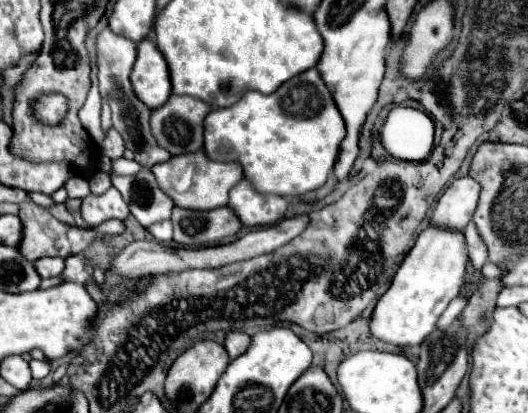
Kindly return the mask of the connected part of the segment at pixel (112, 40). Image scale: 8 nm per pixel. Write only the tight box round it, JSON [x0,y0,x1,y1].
[97,28,171,168]

